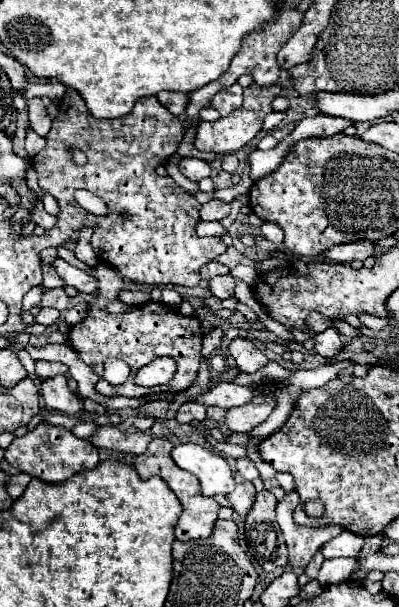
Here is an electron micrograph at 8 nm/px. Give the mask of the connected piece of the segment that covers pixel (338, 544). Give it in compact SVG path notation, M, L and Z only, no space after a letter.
M343 530L341 536L333 538L329 544L325 544L325 548L321 550L325 554L325 558L357 558L359 552L363 548L363 538L349 532L349 530Z

